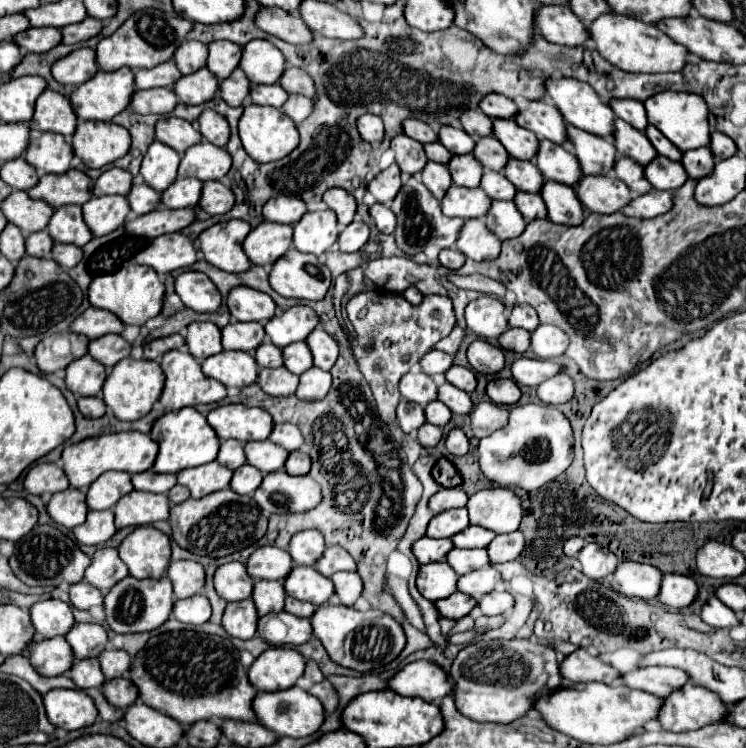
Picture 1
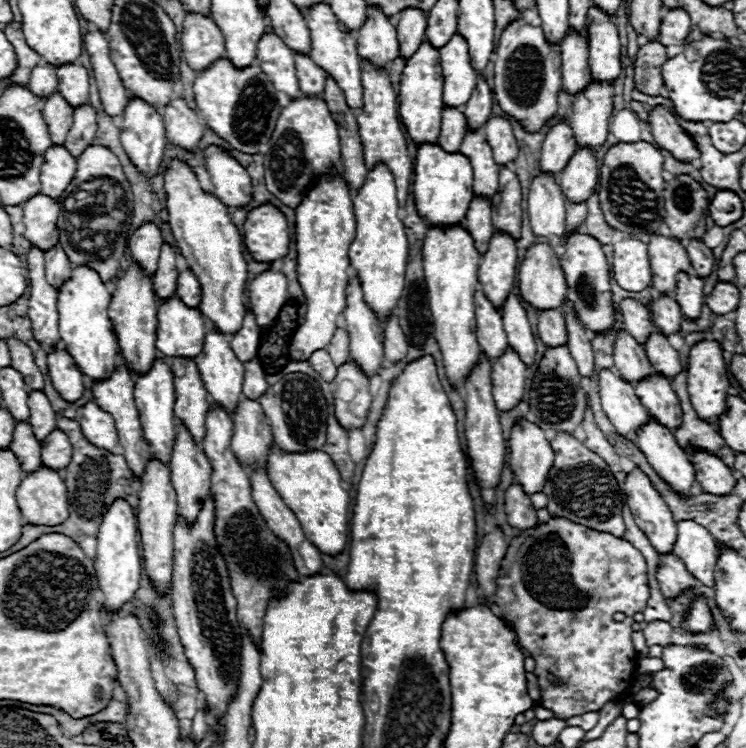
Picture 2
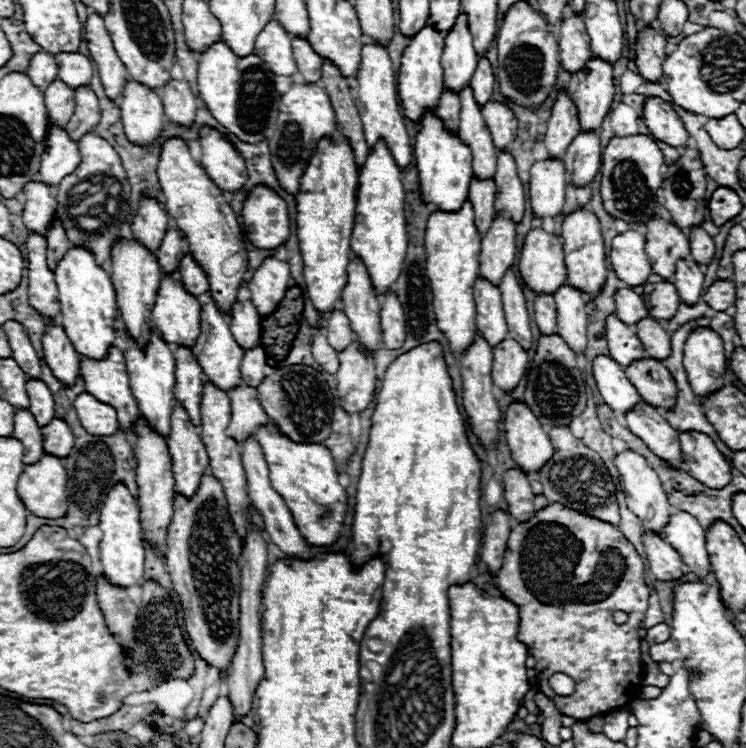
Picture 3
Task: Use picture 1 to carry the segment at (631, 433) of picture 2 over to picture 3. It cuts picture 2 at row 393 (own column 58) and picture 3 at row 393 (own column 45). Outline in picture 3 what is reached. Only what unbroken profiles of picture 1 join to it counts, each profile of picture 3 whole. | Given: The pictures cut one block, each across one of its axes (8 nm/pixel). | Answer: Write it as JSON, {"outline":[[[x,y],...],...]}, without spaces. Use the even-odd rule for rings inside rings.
{"outline":[[[608,354],[596,356],[592,360],[592,364],[594,364],[594,380],[598,384],[598,390],[604,398],[604,402],[612,410],[626,412],[642,400],[640,394],[636,392],[636,388],[626,378],[624,368],[618,362],[614,362]]]}

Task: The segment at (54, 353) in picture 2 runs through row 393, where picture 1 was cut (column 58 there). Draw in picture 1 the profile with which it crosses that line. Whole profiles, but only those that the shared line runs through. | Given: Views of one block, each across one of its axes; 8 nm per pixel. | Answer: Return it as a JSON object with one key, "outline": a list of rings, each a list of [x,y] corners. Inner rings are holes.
{"outline":[[[78,48],[52,64],[52,76],[60,84],[78,86],[92,78],[94,72],[98,72],[98,66],[94,60],[94,50],[90,48]]]}

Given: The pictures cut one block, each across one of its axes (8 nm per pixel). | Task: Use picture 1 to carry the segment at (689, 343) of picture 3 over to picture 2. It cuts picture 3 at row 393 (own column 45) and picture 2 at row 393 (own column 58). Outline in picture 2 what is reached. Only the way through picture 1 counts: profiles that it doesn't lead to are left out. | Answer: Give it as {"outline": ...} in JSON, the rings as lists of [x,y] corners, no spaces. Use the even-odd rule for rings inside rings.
{"outline":[[[702,340],[700,344],[696,344],[690,352],[686,372],[688,372],[688,394],[690,394],[690,402],[696,414],[718,430],[718,420],[726,412],[726,398],[728,398],[728,386],[730,386],[720,344],[710,342],[710,340]]]}

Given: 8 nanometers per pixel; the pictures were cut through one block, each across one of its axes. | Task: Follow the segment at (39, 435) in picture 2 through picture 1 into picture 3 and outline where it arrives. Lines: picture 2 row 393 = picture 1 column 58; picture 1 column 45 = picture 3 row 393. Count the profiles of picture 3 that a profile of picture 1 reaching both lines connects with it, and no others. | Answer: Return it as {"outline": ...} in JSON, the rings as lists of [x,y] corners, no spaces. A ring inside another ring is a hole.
{"outline":[[[28,378],[26,392],[30,396],[30,412],[36,416],[36,422],[40,426],[48,424],[48,420],[54,416],[54,398],[50,388],[42,380]]]}

